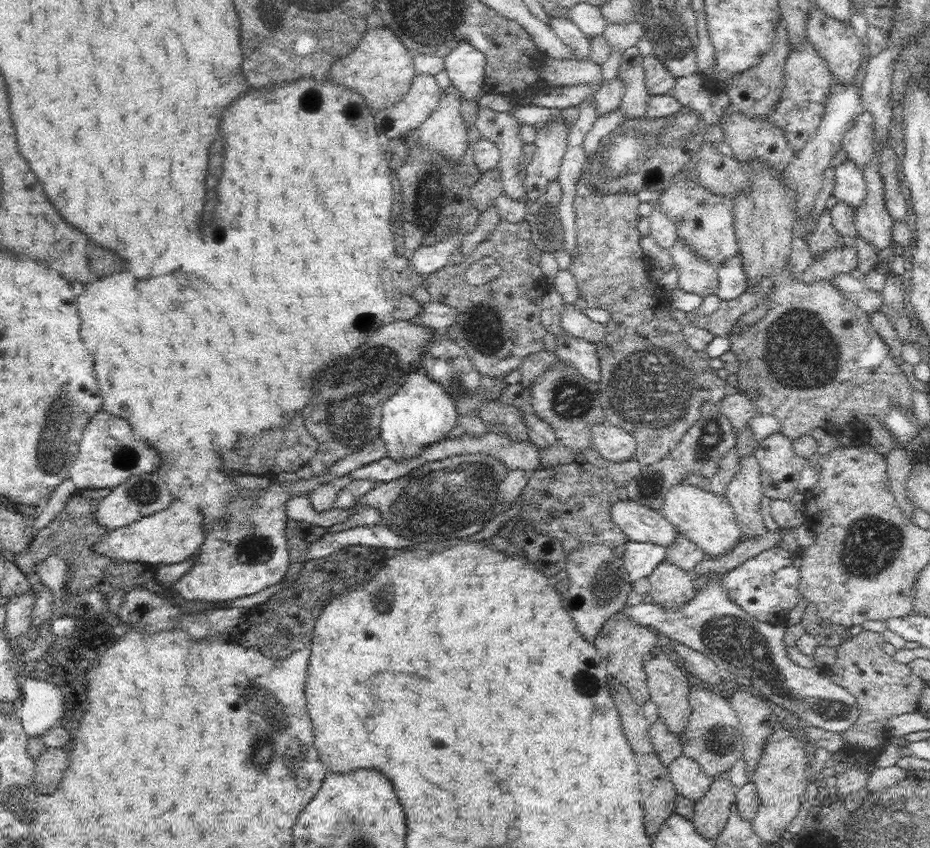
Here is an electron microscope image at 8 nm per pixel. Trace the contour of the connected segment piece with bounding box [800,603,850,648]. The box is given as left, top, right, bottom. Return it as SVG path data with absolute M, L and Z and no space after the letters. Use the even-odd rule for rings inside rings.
M810 603L801 618L800 624L806 634L811 634L818 644L838 648L849 638L850 627L842 624L830 624L817 615L816 606Z

